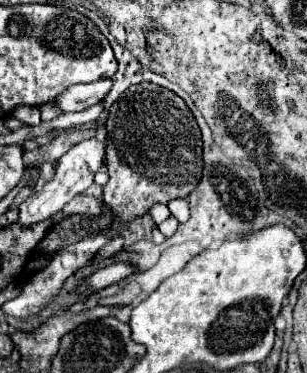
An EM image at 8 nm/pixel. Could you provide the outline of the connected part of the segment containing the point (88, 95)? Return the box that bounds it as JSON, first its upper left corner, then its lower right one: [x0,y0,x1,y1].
[55,79,113,113]

